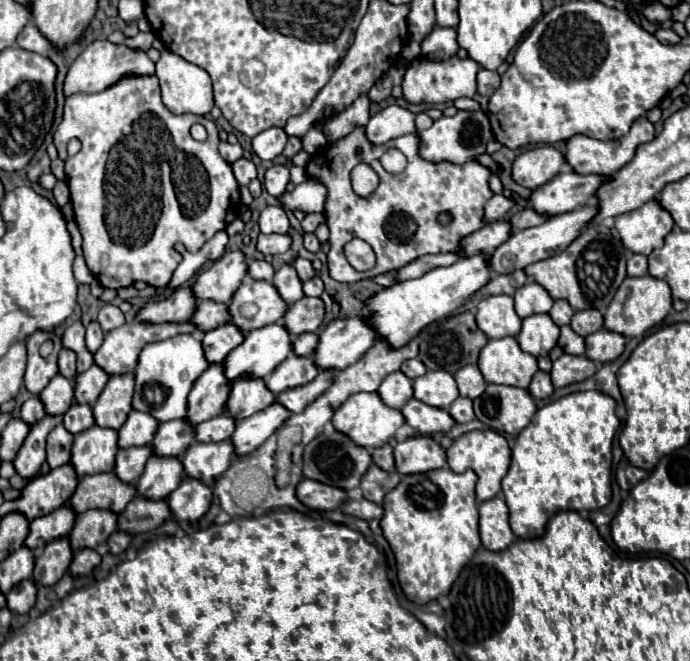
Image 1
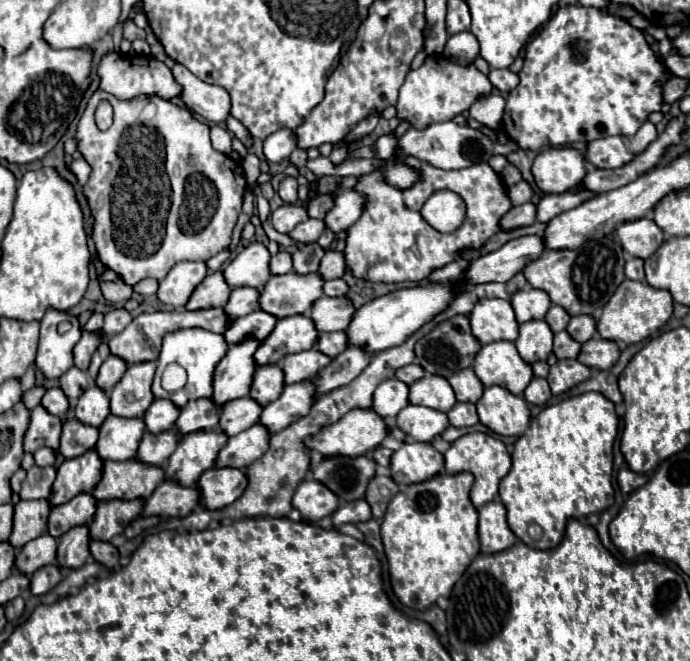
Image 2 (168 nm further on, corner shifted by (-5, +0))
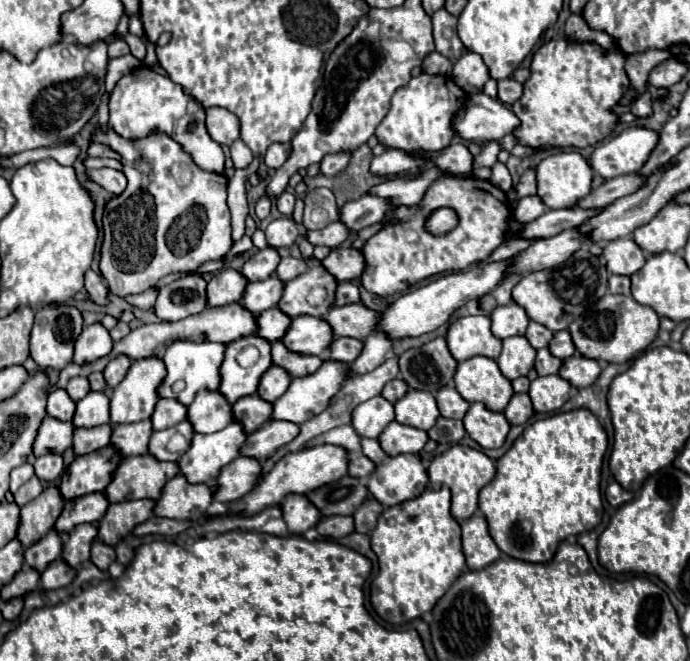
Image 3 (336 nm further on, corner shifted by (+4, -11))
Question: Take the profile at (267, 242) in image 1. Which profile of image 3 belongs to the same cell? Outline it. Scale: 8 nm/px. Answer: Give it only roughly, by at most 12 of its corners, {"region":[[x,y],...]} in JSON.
{"region":[[335,220],[323,230],[309,232],[307,240],[335,248],[349,238],[349,228]]}

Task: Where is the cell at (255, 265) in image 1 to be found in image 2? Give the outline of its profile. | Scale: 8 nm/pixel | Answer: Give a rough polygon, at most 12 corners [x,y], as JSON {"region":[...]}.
{"region":[[280,251],[270,259],[270,273],[284,275],[292,269],[290,253]]}

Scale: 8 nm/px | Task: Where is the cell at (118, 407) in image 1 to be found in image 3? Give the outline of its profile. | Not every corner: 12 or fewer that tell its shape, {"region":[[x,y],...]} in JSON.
{"region":[[135,360],[111,394],[111,422],[151,418],[167,370]]}

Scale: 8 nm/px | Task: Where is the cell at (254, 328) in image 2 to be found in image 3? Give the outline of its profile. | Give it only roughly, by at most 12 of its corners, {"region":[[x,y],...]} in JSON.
{"region":[[279,308],[257,316],[257,334],[269,342],[285,336],[291,318]]}

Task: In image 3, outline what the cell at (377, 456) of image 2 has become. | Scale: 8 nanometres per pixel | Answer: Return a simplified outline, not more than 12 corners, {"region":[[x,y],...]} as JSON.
{"region":[[351,456],[347,472],[353,478],[367,480],[373,464],[367,456]]}

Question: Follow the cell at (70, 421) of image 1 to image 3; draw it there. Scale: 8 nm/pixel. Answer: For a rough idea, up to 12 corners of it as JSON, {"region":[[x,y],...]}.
{"region":[[89,392],[77,402],[73,424],[93,428],[109,422],[109,398]]}

